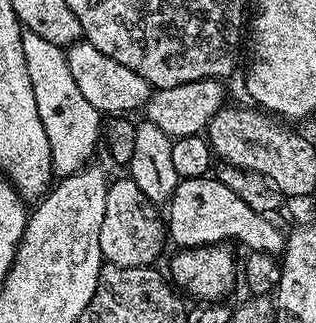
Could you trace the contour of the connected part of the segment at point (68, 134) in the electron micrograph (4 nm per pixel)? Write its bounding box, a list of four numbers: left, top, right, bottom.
[22,31,103,178]

